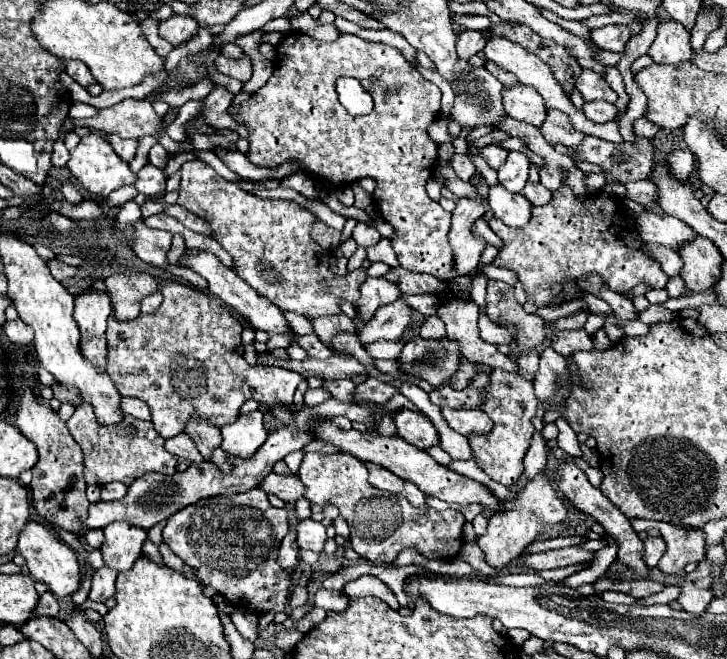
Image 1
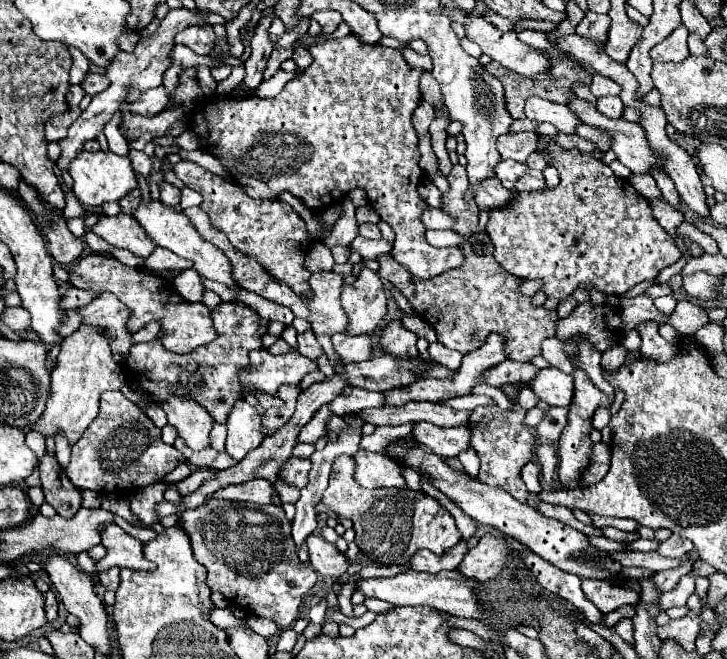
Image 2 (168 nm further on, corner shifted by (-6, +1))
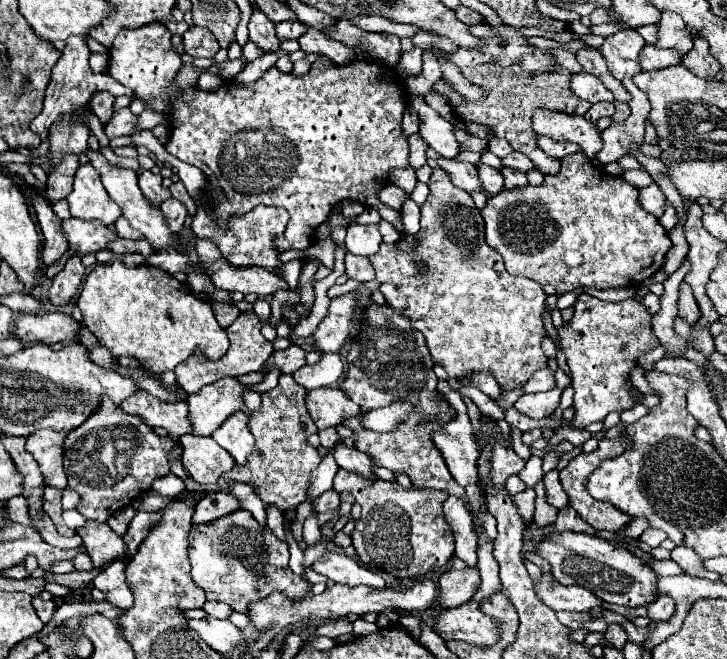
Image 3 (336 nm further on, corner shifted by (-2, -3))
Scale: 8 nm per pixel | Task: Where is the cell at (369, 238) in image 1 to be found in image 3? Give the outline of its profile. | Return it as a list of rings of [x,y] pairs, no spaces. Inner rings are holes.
[[[353,224],[347,228],[347,236],[345,236],[347,252],[357,254],[357,256],[371,256],[379,250],[379,244],[381,244],[381,234],[377,226]]]

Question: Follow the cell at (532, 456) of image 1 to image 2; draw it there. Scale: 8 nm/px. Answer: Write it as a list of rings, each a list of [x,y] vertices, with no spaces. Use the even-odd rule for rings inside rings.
[[[527,462],[523,468],[521,468],[521,478],[527,486],[527,490],[531,494],[539,494],[541,492],[541,480],[539,480],[539,472],[541,472],[541,466],[537,462]]]

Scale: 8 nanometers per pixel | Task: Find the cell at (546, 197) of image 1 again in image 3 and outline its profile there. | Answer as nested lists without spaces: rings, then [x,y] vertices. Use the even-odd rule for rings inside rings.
[[[503,168],[501,172],[503,172],[503,176],[505,176],[505,188],[507,188],[507,190],[511,190],[511,188],[523,188],[523,186],[529,184],[529,182],[527,182],[527,176],[525,176],[523,172],[519,172],[519,170]]]

